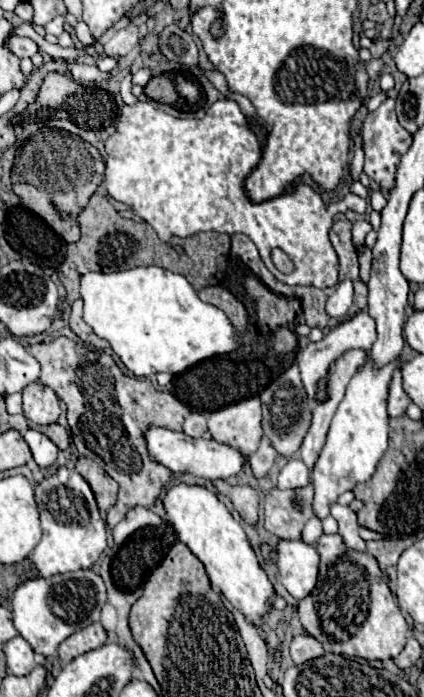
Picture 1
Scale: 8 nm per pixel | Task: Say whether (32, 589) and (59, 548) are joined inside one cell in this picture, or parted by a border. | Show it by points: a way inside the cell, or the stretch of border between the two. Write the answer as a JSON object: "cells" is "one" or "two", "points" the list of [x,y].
{"cells":"two","points":[[38,575],[41,575],[43,578],[51,578],[51,576],[56,576],[57,574],[66,574],[67,572],[75,572],[75,570],[95,568]]}

